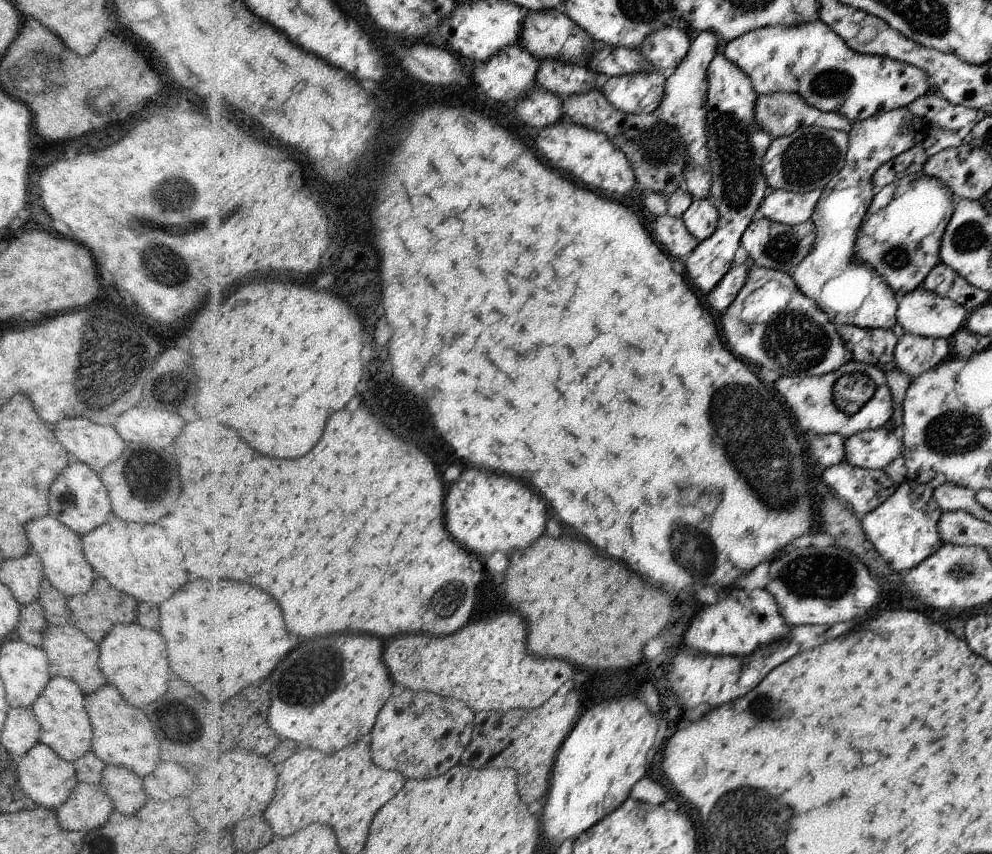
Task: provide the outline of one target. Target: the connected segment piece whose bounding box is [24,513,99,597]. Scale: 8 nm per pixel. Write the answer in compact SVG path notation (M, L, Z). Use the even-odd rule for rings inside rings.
M47 513L46 516L31 520L25 524L24 534L31 542L31 552L38 553L42 560L43 573L56 590L67 597L86 594L99 574L86 560L81 535L72 532L62 522Z

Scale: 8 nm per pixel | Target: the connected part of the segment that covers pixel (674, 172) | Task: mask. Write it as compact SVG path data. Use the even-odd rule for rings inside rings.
M596 88L586 94L572 94L561 101L566 119L606 134L610 142L624 152L633 167L639 189L669 196L677 187L684 185L683 168L690 163L686 156L686 146L680 132L674 126L656 120L656 113L623 113L608 102L601 89Z

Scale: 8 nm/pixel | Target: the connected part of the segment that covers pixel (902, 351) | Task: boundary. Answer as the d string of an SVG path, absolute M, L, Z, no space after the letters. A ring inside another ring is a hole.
M905 332L895 346L895 369L915 378L926 370L936 368L945 361L950 352L949 341L945 338L928 338Z

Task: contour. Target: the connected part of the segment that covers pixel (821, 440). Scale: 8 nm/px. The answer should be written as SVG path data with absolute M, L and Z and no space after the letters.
M810 433L808 446L810 446L810 458L814 458L816 466L828 468L844 461L844 440L839 434L822 435Z

